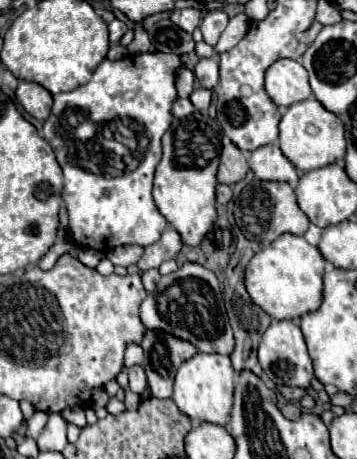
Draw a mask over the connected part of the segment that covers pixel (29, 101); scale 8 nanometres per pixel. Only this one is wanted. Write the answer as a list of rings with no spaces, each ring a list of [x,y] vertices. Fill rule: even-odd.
[[[20,80],[16,88],[16,100],[36,120],[46,120],[52,108],[52,94],[40,84],[26,82],[26,80]]]

